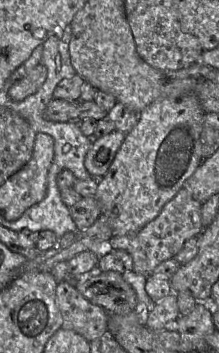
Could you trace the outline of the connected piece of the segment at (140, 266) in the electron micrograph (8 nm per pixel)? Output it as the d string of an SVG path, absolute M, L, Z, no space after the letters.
M183 186L176 195L162 208L156 218L147 223L135 234L112 236L108 242L114 250L125 250L133 259L133 271L149 276L163 261L173 258L192 237L199 236L203 231L201 221L202 203L195 200Z

